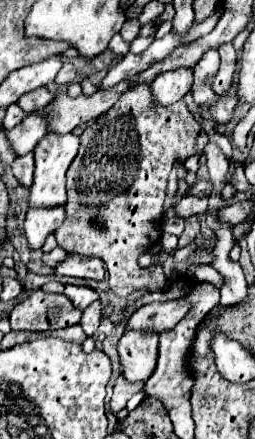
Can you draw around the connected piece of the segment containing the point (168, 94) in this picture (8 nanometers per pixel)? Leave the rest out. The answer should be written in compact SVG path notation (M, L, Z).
M175 68L169 72L161 72L161 76L155 76L151 84L153 102L155 104L173 104L181 100L193 84L193 70L191 68Z

